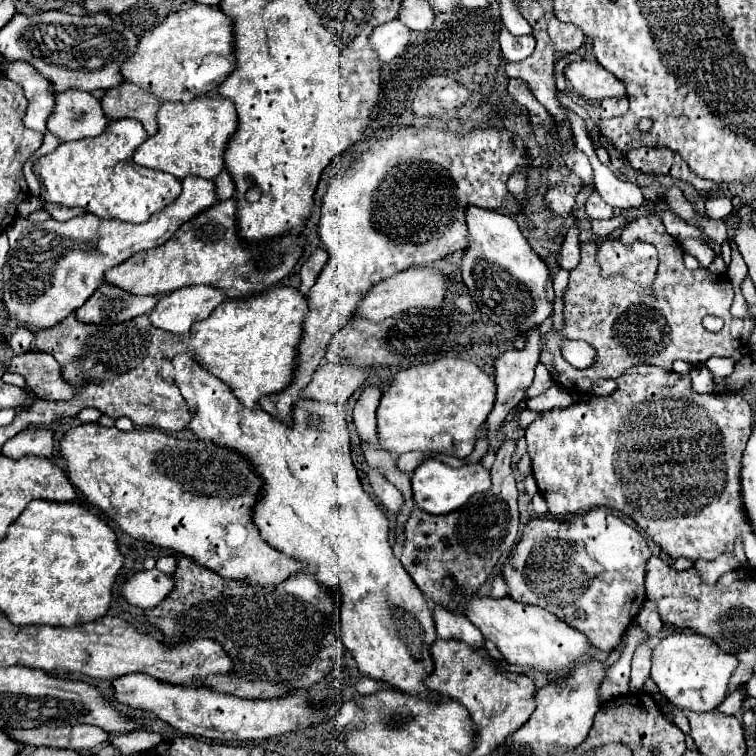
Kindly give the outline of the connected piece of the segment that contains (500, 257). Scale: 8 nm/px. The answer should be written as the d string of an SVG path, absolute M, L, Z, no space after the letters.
M466 206L466 224L468 248L464 250L460 272L478 308L494 324L514 332L528 332L534 324L542 324L552 312L544 294L548 268L528 246L526 238L518 230L518 224L510 216L478 206Z

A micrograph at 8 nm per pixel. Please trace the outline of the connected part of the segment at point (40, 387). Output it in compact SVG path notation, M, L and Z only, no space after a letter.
M26 352L8 362L8 372L24 376L26 388L42 400L70 400L74 388L64 382L58 362L46 352Z

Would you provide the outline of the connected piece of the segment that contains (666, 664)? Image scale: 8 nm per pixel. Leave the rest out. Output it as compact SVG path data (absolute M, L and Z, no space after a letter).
M674 632L660 640L654 648L650 678L656 682L660 694L664 694L674 706L688 708L694 712L710 712L728 696L730 676L734 674L738 662L736 656L720 650L716 642L708 636Z

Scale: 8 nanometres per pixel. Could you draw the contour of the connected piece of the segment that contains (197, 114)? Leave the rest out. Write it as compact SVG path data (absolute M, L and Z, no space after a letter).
M200 96L188 104L162 102L158 110L158 132L134 152L134 162L144 168L168 172L180 180L186 176L214 180L224 170L224 150L236 132L236 124L236 108L222 96Z

